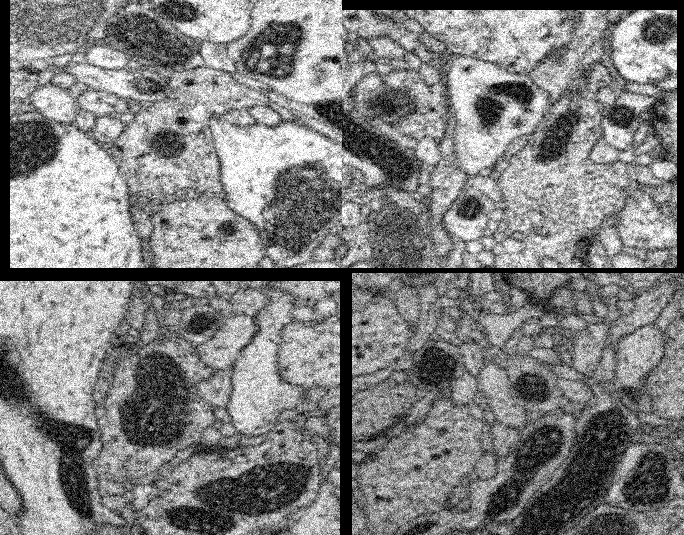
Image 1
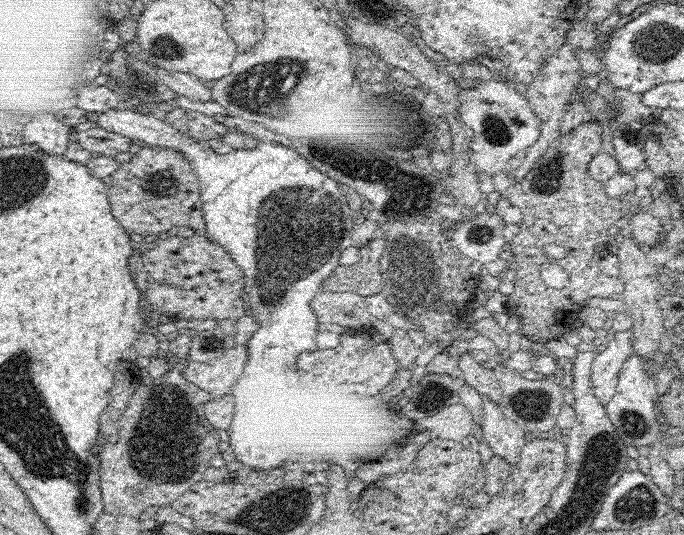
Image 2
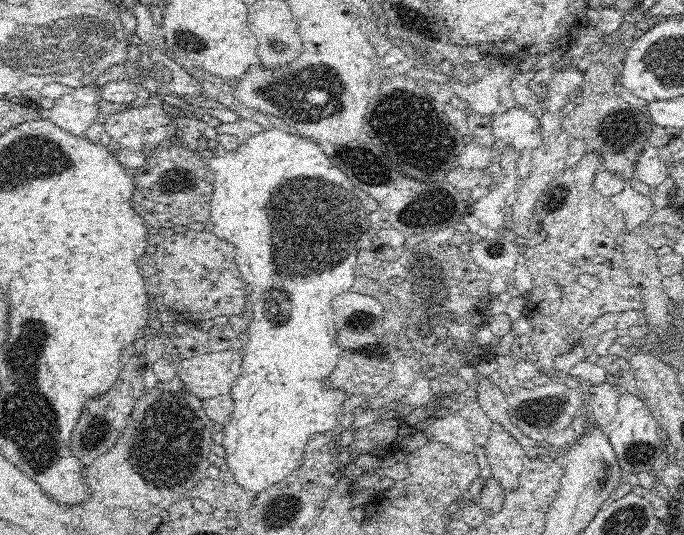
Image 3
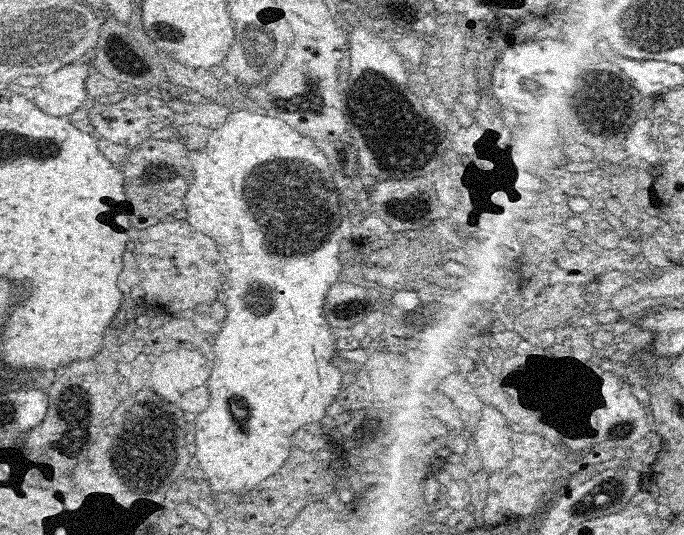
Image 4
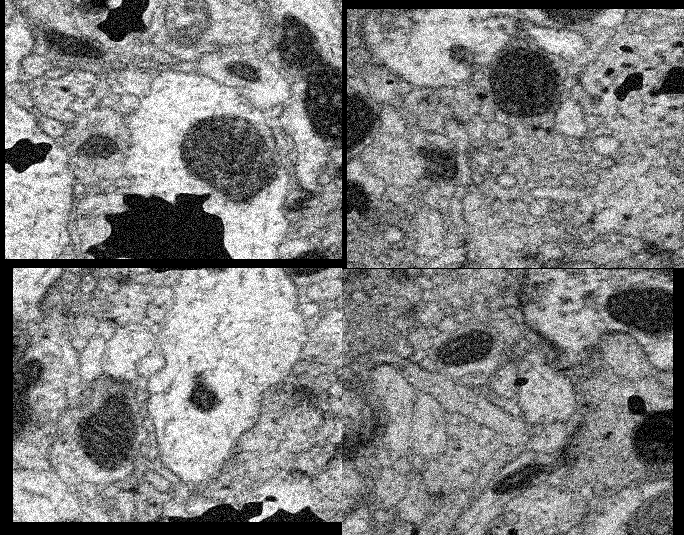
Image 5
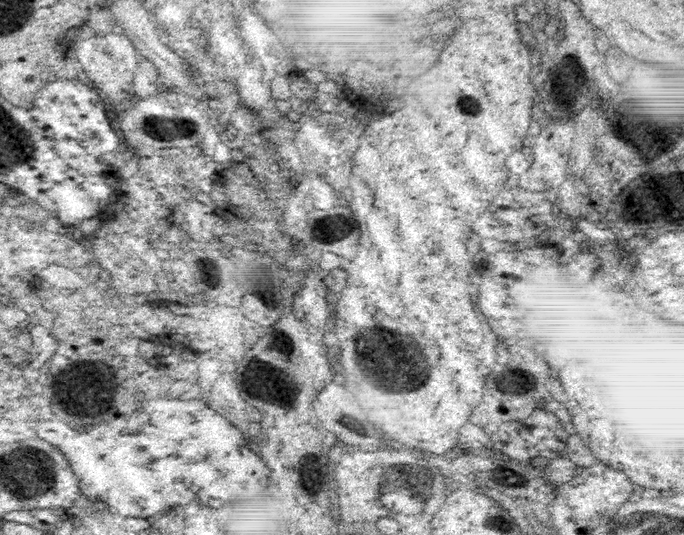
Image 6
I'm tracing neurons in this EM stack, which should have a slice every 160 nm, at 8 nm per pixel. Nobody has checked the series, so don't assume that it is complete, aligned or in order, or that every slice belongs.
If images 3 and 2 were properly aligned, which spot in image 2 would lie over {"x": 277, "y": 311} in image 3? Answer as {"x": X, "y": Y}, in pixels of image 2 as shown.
{"x": 267, "y": 317}

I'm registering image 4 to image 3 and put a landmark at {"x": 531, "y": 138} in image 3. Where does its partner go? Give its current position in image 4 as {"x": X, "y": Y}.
{"x": 512, "y": 120}

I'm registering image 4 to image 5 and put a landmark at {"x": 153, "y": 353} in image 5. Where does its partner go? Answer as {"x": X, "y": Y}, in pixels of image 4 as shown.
{"x": 192, "y": 393}

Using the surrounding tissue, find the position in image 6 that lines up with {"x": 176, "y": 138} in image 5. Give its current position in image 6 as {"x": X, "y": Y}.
{"x": 438, "y": 382}

